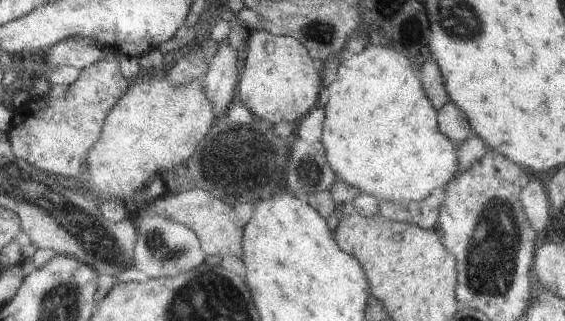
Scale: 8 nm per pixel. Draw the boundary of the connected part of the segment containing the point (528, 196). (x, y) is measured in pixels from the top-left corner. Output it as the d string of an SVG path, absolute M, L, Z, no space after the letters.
M529 181L520 192L519 200L530 227L536 233L542 233L548 223L549 201L544 187Z

